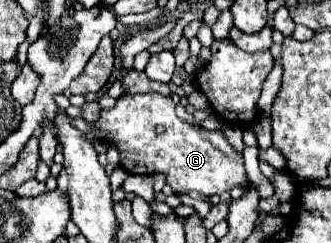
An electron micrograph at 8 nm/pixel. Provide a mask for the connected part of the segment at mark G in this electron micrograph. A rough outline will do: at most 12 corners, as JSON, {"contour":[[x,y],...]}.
{"contour":[[160,93],[122,95],[94,125],[128,173],[176,195],[250,185],[222,131]]}

